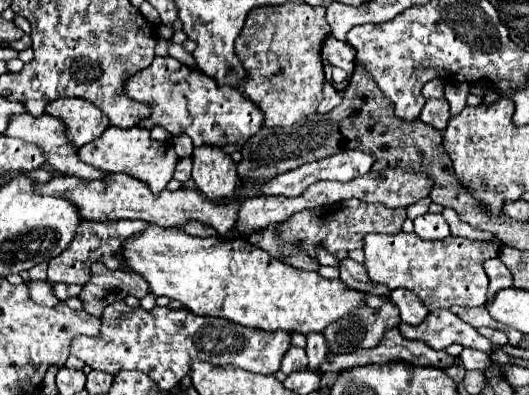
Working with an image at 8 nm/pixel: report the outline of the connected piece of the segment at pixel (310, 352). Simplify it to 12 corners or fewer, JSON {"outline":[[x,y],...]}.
{"outline":[[323,335],[307,337],[307,369],[323,377],[319,365],[327,357]]}

